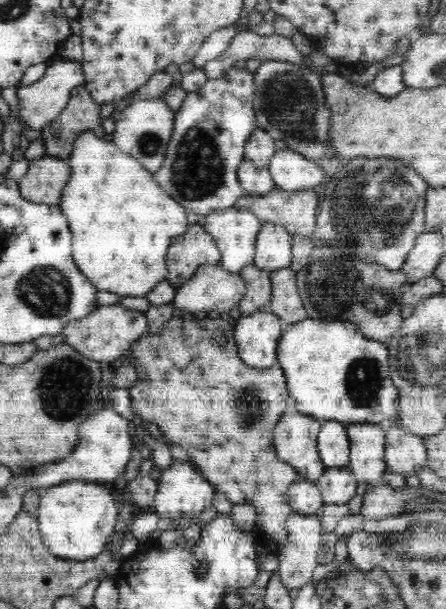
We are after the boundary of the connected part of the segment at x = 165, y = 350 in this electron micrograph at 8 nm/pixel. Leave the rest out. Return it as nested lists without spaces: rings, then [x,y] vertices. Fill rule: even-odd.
[[[172,317],[161,330],[156,335],[145,334],[138,341],[136,341],[133,346],[128,351],[127,361],[136,368],[137,379],[135,383],[129,388],[129,395],[131,398],[131,407],[133,414],[140,416],[142,421],[145,421],[147,424],[157,424],[164,432],[164,438],[168,442],[176,442],[190,456],[191,460],[194,462],[195,466],[198,468],[198,471],[208,480],[208,482],[215,485],[216,489],[220,492],[226,494],[227,499],[232,504],[248,504],[254,507],[256,511],[258,522],[255,524],[256,533],[260,534],[260,548],[267,552],[277,552],[287,541],[287,530],[285,529],[286,519],[295,512],[294,508],[288,503],[286,499],[286,492],[288,488],[300,477],[297,474],[297,470],[290,466],[287,462],[279,459],[277,455],[273,438],[274,438],[274,427],[278,424],[281,416],[286,412],[286,398],[288,398],[288,387],[286,386],[286,377],[282,367],[279,364],[272,365],[270,368],[259,369],[251,367],[250,365],[244,363],[238,354],[238,348],[234,352],[234,344],[236,344],[234,336],[234,326],[230,325],[226,320],[218,319],[208,319],[206,317],[201,317],[198,320],[186,320],[181,317]],[[214,332],[226,332],[228,336],[228,342],[224,346],[214,346],[210,336]]]

